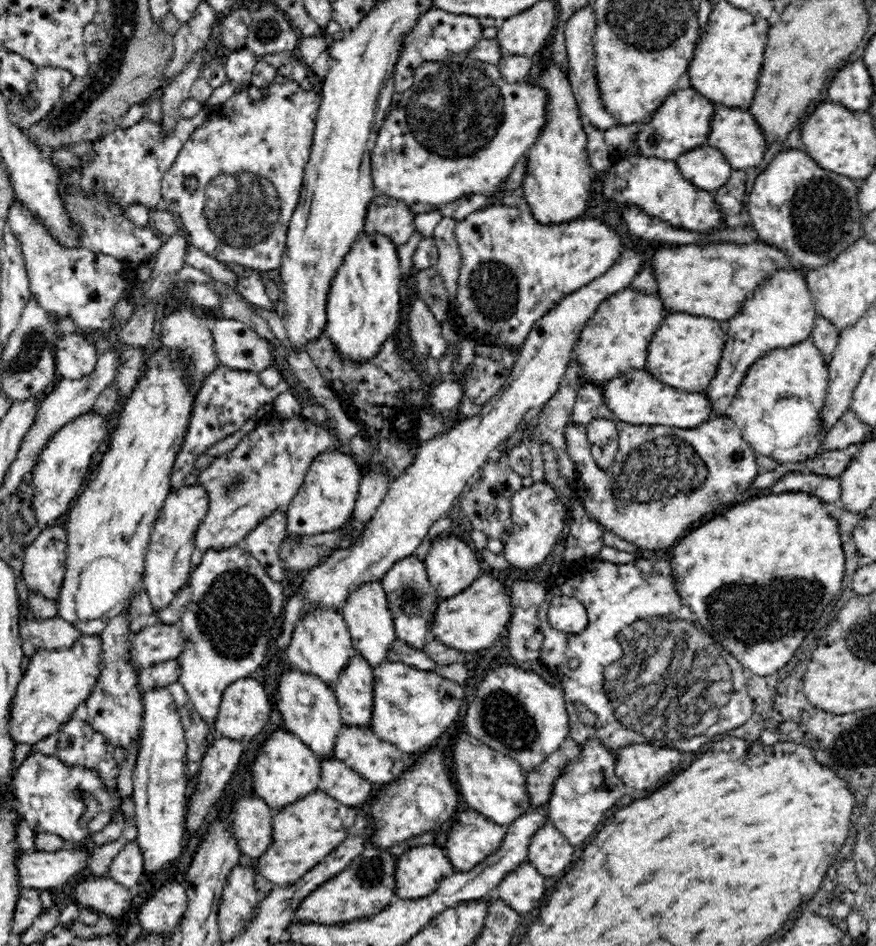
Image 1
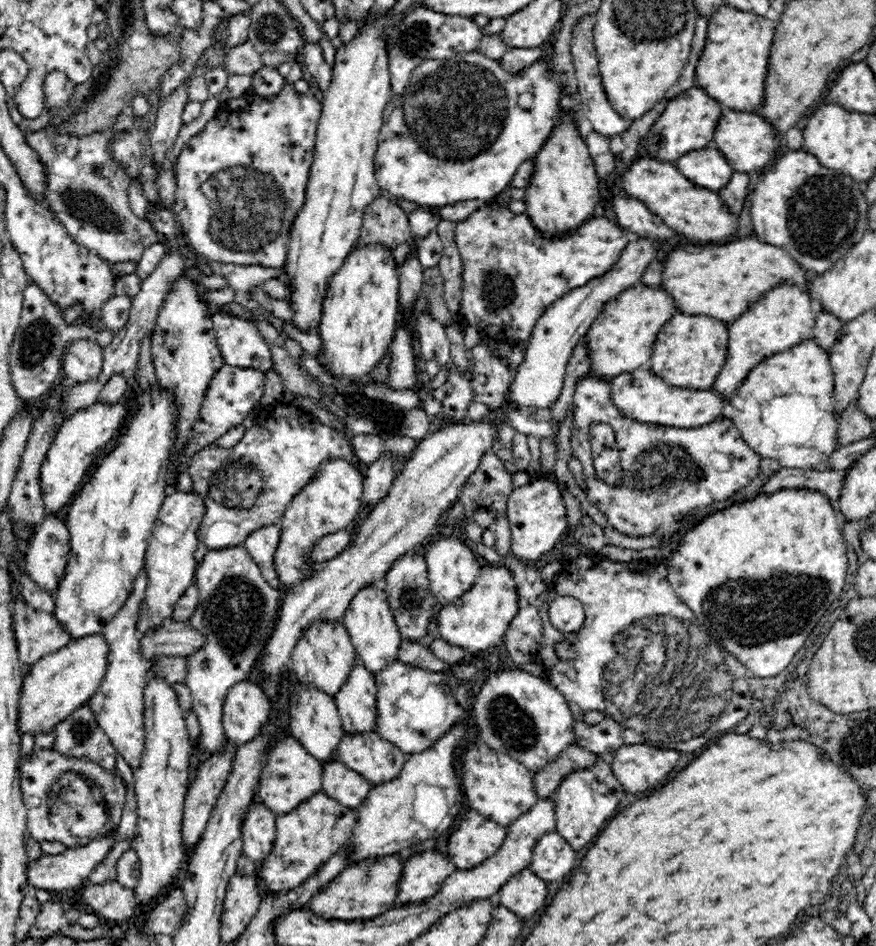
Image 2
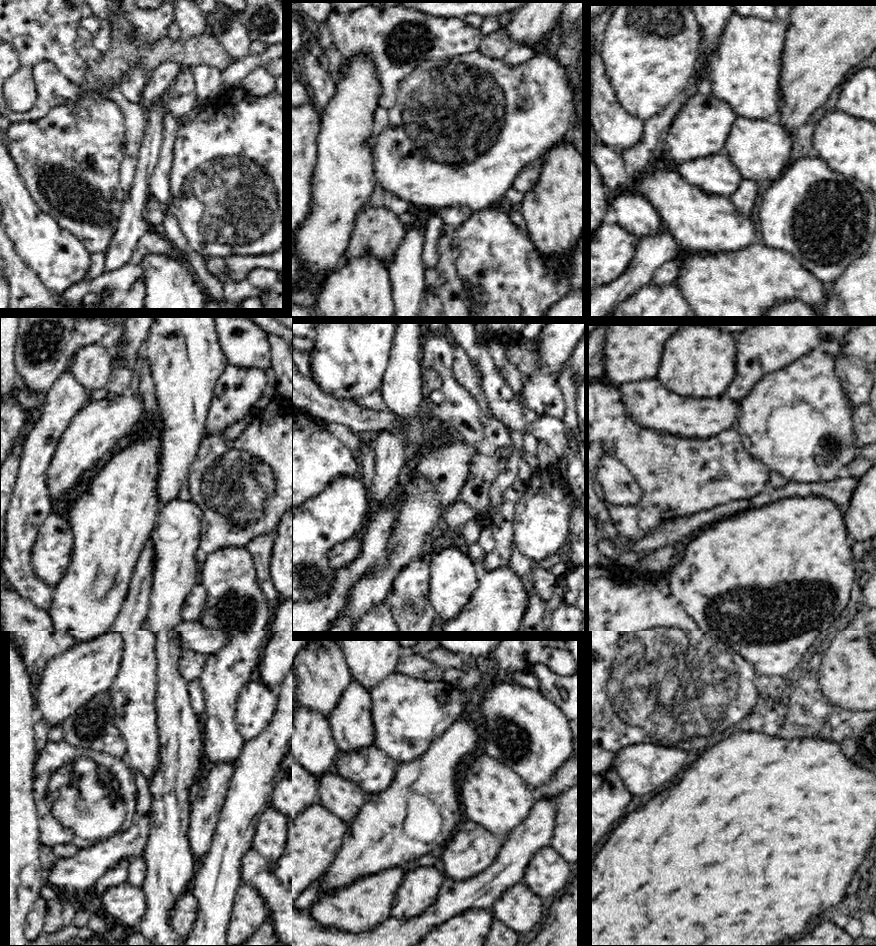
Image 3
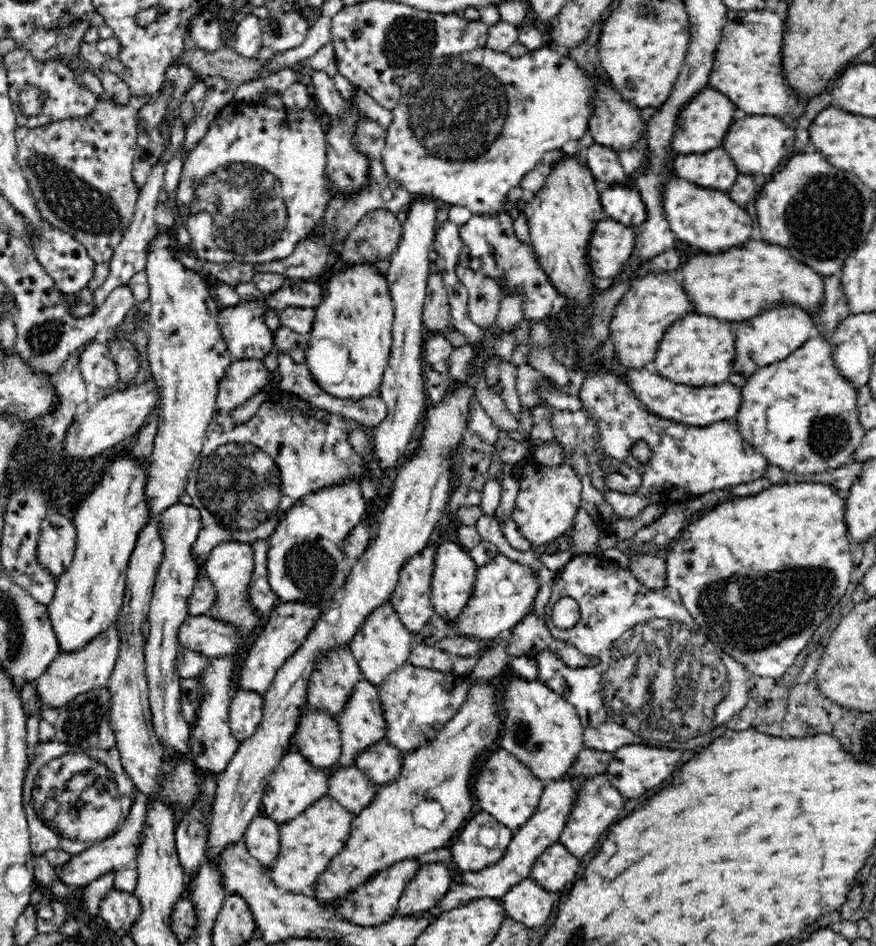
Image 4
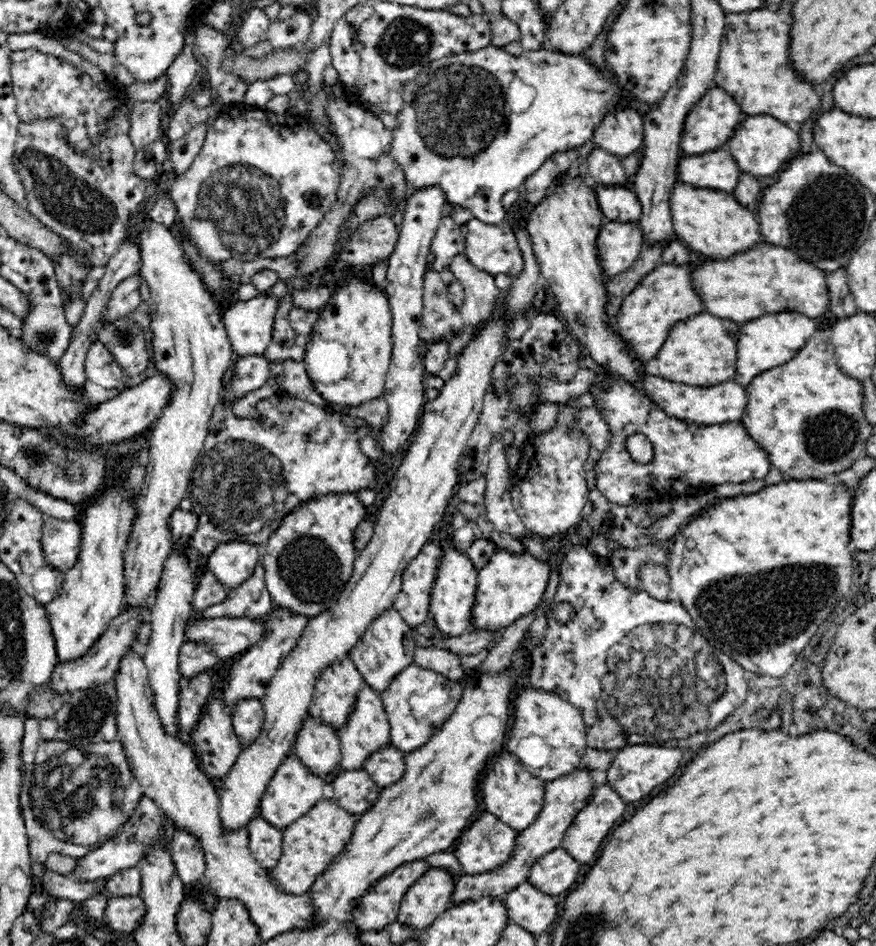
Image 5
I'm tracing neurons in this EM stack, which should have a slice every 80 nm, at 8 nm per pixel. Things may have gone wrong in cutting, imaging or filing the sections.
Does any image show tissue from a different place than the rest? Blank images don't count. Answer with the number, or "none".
none

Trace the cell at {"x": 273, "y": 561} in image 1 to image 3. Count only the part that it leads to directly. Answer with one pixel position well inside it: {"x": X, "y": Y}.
{"x": 261, "y": 547}

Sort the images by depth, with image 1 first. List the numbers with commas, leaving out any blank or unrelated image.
1, 2, 3, 4, 5

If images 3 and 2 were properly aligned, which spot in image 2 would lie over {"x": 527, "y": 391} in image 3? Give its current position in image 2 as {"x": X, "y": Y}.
{"x": 527, "y": 383}

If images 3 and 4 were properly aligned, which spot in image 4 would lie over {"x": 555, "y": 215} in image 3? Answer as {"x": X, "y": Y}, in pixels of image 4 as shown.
{"x": 558, "y": 213}

